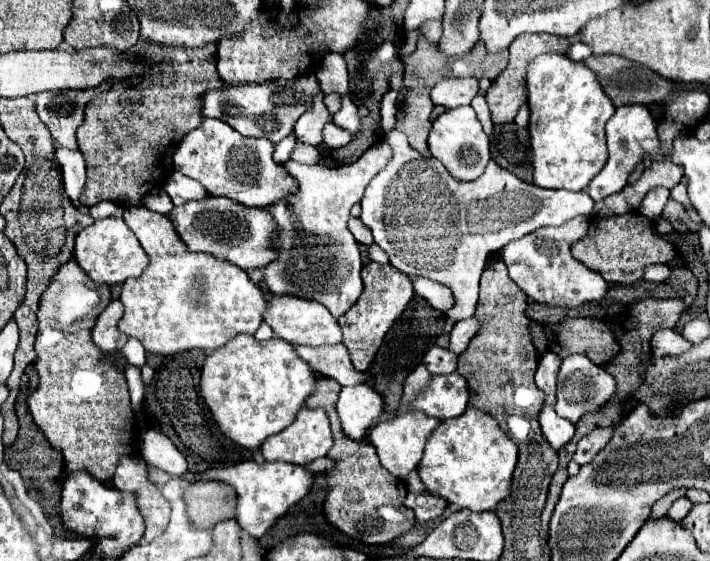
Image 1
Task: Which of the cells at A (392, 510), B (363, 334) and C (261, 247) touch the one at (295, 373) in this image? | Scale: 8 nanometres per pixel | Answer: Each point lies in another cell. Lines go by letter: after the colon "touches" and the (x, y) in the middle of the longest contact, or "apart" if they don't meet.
A: touches (313, 392)
B: apart
C: apart

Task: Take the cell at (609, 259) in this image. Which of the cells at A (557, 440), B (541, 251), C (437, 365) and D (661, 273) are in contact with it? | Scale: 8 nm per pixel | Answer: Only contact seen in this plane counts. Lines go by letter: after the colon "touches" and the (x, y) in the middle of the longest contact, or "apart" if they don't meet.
A: apart
B: touches (582, 262)
C: apart
D: touches (651, 264)

